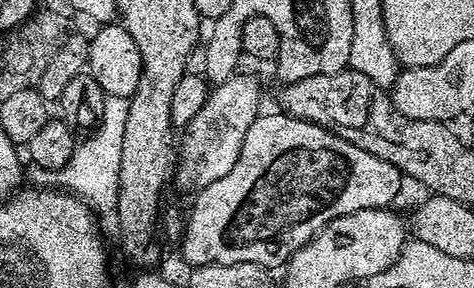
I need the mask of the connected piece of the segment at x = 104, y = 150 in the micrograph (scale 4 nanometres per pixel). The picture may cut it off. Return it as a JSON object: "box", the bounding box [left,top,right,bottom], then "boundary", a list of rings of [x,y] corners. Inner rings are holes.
{"box":[71,96,129,216],"boundary":[[[107,96],[107,100],[115,103],[115,121],[102,119],[99,126],[90,132],[87,140],[76,142],[75,163],[77,183],[71,194],[78,195],[92,211],[100,216],[114,216],[115,207],[119,203],[119,174],[121,173],[121,141],[125,137],[125,117],[129,117],[128,100],[121,97]],[[103,214],[103,215],[102,215]]]}

